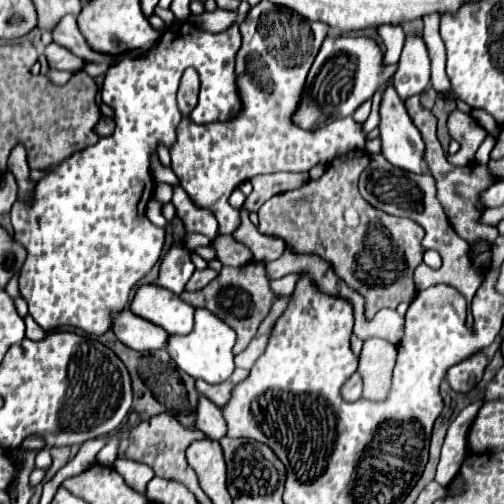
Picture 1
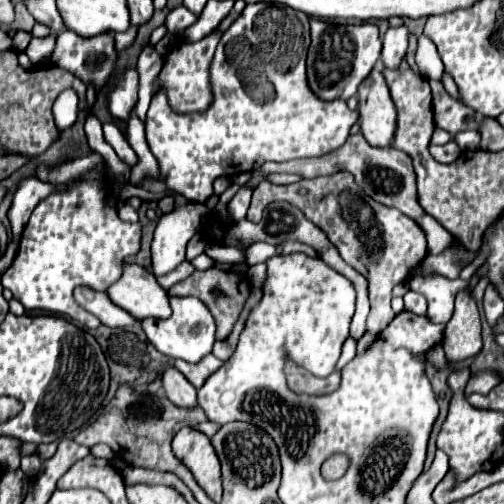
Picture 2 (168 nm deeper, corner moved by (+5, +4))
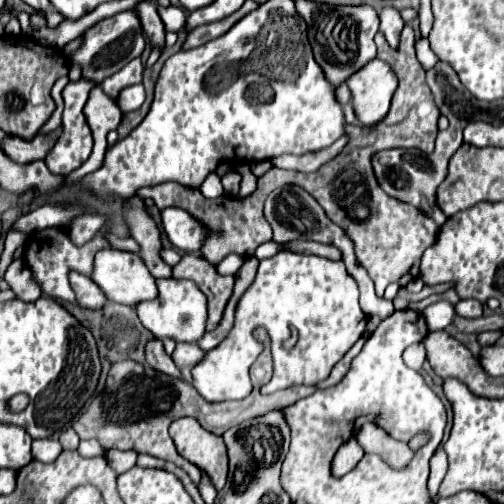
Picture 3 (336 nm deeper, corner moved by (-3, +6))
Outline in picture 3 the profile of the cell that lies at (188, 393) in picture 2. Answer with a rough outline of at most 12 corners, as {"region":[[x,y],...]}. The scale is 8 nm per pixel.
{"region":[[160,340],[148,344],[146,364],[182,380],[180,368]]}

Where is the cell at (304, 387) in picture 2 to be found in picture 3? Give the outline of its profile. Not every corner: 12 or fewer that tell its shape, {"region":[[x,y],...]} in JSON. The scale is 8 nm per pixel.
{"region":[[132,360],[72,424],[80,440],[202,472],[168,434],[192,416],[214,434],[318,390],[210,404],[188,382]]}

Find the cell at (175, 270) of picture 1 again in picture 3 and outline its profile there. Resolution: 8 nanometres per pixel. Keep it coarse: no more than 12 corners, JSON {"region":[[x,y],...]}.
{"region":[[180,208],[162,210],[174,248],[200,250],[204,228]]}

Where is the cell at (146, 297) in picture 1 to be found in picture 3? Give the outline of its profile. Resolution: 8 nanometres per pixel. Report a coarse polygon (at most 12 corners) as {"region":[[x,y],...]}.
{"region":[[96,254],[92,280],[108,300],[136,306],[158,298],[138,254]]}

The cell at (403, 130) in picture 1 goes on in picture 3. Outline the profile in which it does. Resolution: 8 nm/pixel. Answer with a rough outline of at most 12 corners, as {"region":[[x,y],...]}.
{"region":[[372,60],[348,80],[362,126],[386,118],[396,74]]}

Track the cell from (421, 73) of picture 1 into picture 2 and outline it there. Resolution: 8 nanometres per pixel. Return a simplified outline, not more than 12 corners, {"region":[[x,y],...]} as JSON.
{"region":[[388,28],[382,62],[398,68],[408,48],[408,28]]}

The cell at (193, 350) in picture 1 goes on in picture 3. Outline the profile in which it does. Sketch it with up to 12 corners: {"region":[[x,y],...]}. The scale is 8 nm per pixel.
{"region":[[158,280],[136,306],[158,340],[198,342],[208,300],[192,280]]}

